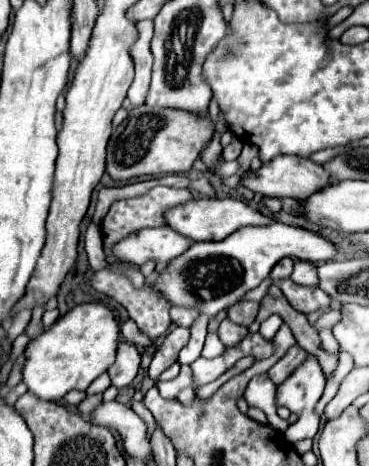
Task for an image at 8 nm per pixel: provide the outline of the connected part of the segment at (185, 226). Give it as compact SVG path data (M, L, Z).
M226 197L226 199L192 199L184 205L168 209L168 213L164 213L164 221L170 229L174 229L176 233L180 233L192 241L222 241L224 237L228 237L230 233L234 233L240 227L272 223L272 219L268 219L266 215L256 211L252 205L248 205L240 199L232 199L232 197Z

